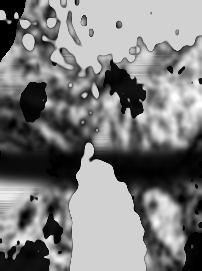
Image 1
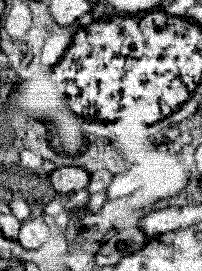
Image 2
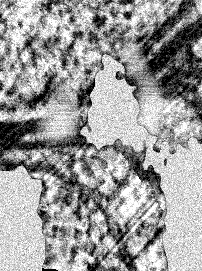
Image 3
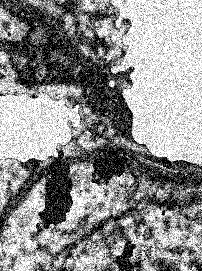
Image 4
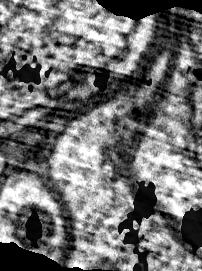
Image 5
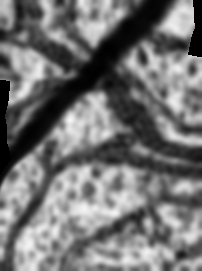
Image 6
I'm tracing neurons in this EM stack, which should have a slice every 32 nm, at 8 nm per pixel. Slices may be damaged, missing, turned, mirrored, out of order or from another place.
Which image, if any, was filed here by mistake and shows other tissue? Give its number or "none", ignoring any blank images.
2

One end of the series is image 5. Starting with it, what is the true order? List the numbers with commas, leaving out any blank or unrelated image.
5, 3, 1, 6, 4

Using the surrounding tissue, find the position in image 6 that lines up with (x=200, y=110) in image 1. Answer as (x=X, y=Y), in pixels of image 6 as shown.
(x=37, y=228)

